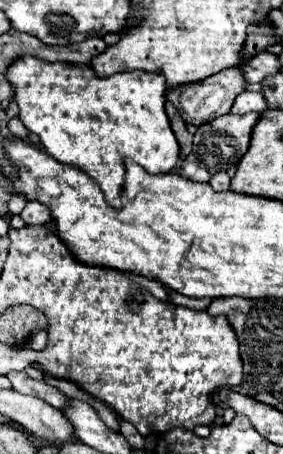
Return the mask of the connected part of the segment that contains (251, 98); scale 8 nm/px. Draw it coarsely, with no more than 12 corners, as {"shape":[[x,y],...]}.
{"shape":[[248,83],[230,113],[244,115],[264,111],[266,101],[261,83]]}

